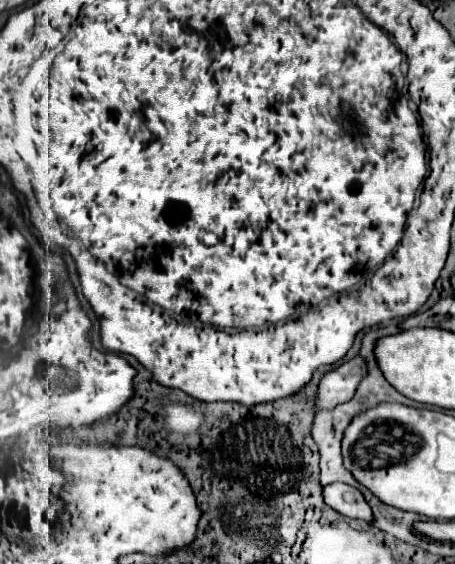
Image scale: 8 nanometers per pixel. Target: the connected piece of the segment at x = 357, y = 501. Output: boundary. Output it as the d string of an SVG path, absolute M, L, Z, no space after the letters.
M332 483L324 487L324 501L338 513L352 517L352 519L362 519L368 523L374 523L372 507L366 503L362 493L356 487L350 487L346 483Z

